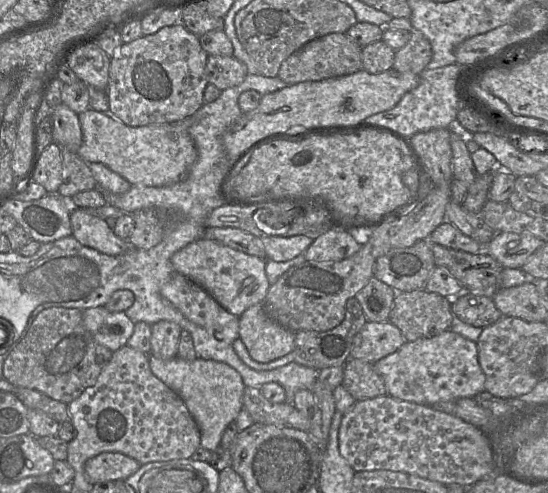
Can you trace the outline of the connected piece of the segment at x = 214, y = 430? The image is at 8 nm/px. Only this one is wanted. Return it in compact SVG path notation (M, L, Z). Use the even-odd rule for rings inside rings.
M149 354L152 373L173 390L186 404L201 434L201 447L214 451L221 446L225 428L235 421L243 408L246 388L238 371L226 363L196 358L184 360L178 356L164 360Z

